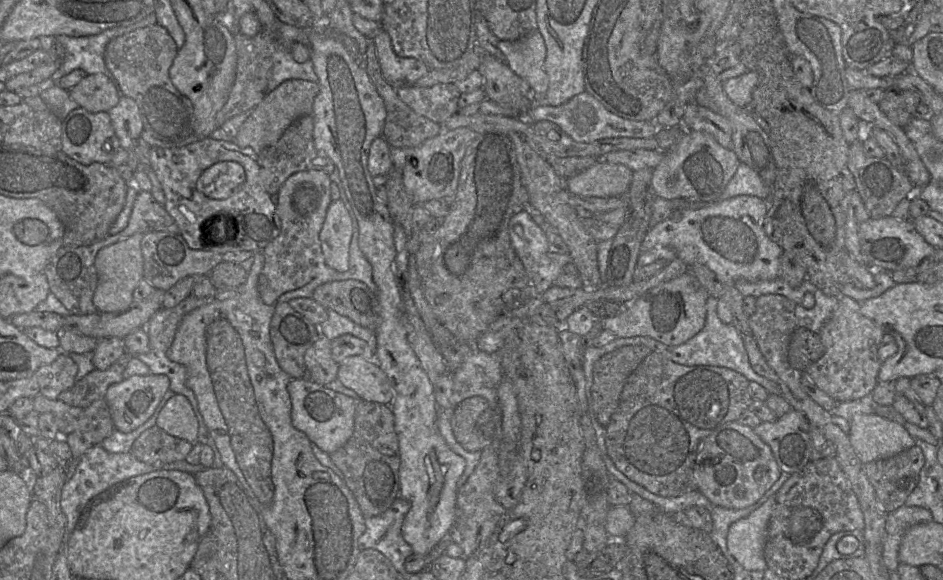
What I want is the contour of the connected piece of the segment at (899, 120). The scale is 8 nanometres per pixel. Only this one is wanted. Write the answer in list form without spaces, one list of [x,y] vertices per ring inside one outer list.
[[[891,88],[885,91],[878,105],[890,121],[904,128],[915,117],[920,102],[921,98],[916,92]]]

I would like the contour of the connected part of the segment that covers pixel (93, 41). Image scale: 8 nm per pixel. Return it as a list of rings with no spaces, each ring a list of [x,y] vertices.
[[[155,13],[128,26],[107,29],[96,35],[81,37],[58,35],[56,44],[65,49],[66,57],[61,67],[52,75],[52,81],[57,82],[73,70],[82,69],[87,74],[103,73],[113,82],[120,93],[119,83],[105,64],[106,47],[114,38],[153,24],[156,24]]]

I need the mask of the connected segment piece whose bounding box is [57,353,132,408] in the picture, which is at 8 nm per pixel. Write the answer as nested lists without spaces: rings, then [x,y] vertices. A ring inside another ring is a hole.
[[[126,353],[106,370],[92,370],[72,388],[60,393],[57,400],[73,407],[85,408],[94,401],[105,399],[108,388],[125,379],[124,371],[131,358]]]

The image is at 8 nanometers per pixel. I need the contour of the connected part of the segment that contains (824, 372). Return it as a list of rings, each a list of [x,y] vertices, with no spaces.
[[[840,296],[837,308],[820,331],[825,354],[809,367],[808,374],[821,390],[838,402],[872,395],[884,362],[879,357],[879,348],[887,332],[884,326],[861,313],[860,302]]]

